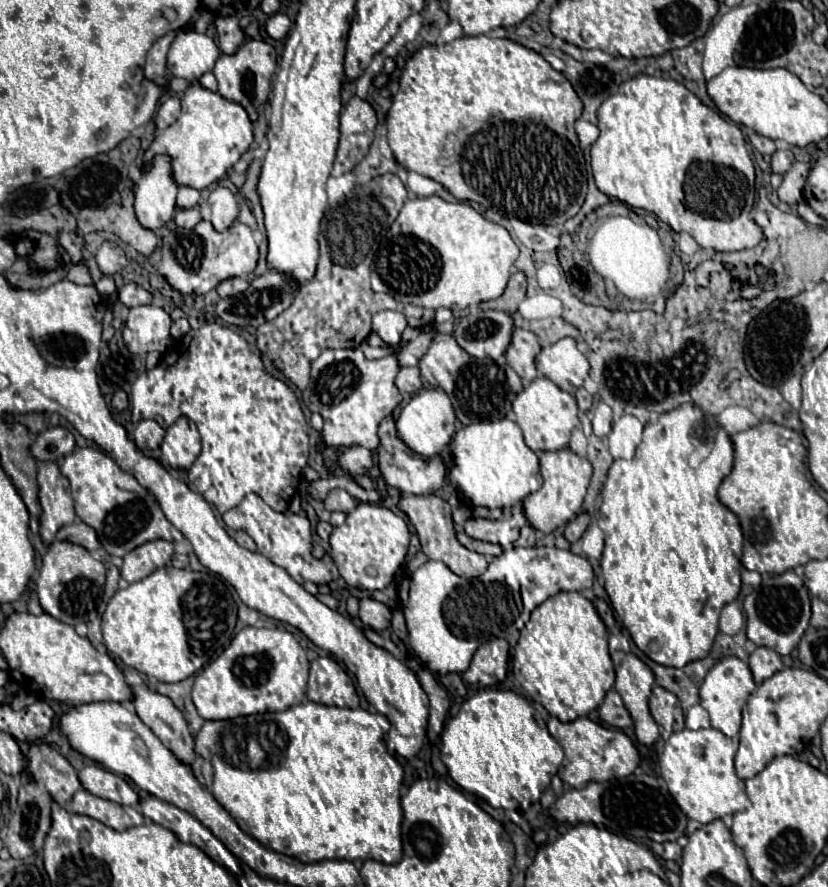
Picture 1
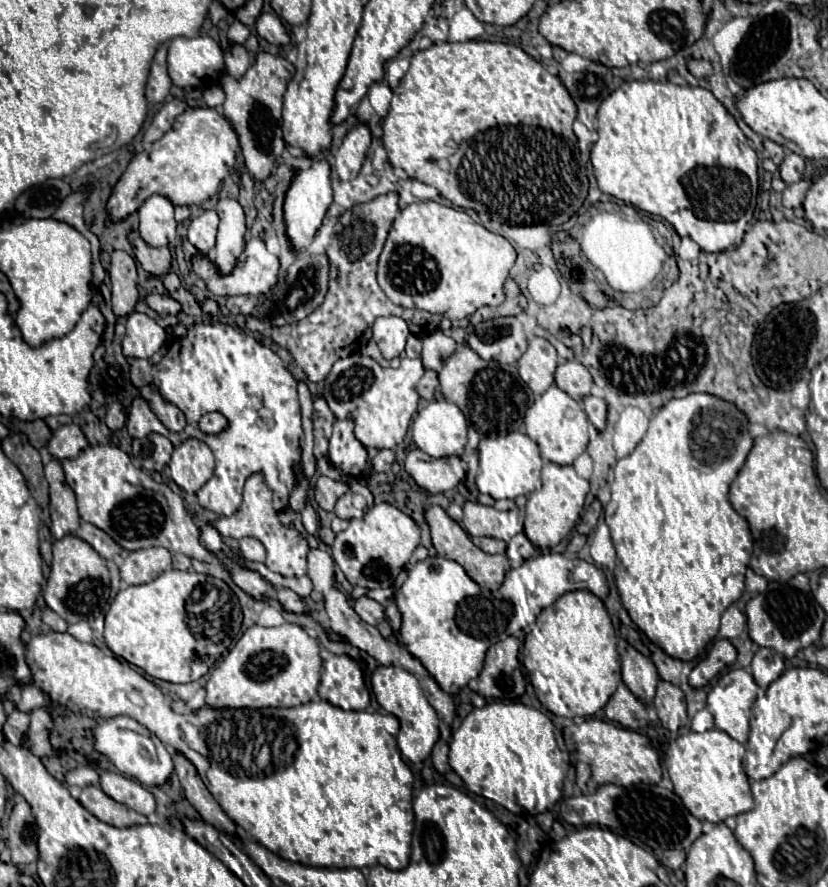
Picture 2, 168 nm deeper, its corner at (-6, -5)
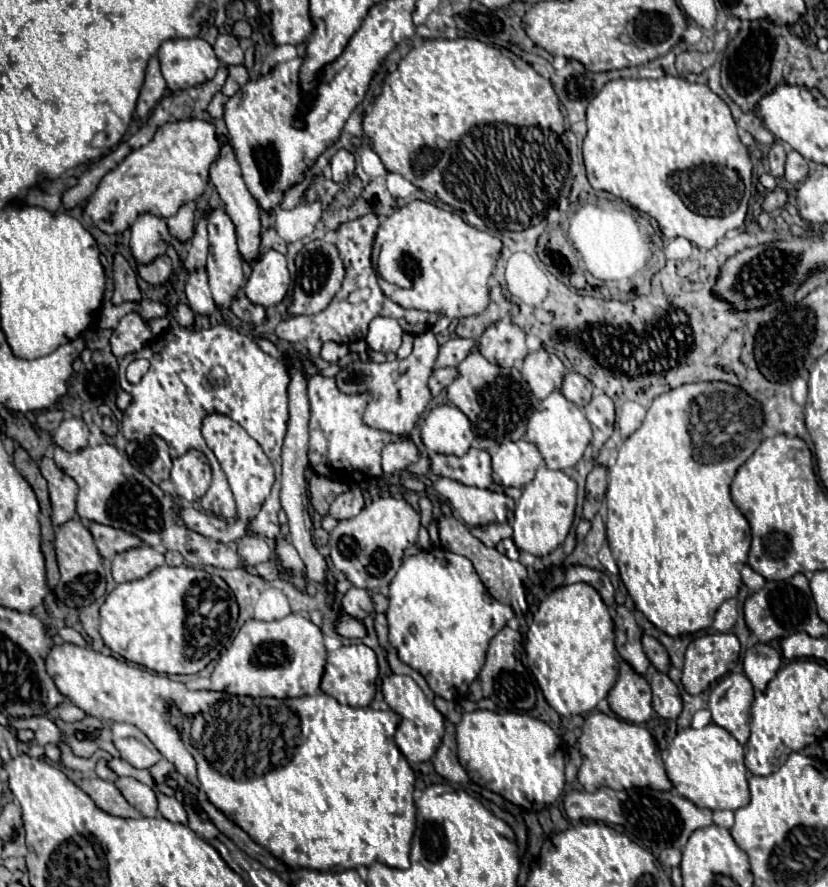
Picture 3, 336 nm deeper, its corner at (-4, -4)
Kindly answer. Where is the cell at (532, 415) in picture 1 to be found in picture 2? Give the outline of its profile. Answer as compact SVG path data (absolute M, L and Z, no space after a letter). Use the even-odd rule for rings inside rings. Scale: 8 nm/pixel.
M551 385L543 395L539 395L525 413L525 431L539 445L541 457L545 461L559 465L571 465L587 449L589 443L587 427L589 419L581 409L581 403L571 399L557 385Z

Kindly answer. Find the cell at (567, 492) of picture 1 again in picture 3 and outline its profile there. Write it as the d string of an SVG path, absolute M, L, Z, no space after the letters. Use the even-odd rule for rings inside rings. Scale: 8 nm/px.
M547 466L537 468L537 476L523 486L523 494L517 500L513 512L513 542L521 552L533 556L545 556L563 544L567 532L571 530L575 516L577 484L561 470L549 470Z

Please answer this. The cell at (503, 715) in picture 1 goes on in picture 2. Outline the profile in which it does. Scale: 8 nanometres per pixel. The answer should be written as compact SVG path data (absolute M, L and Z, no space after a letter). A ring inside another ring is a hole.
M487 703L481 709L473 709L453 733L449 745L449 765L463 779L467 789L475 795L487 797L511 813L539 815L553 809L561 799L561 787L569 769L569 753L559 729L541 711L523 703Z

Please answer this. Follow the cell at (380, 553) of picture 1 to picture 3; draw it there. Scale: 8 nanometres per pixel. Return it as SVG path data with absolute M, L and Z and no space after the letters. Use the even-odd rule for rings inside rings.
M390 495L380 497L365 506L355 518L341 520L333 528L333 532L329 534L331 560L353 586L365 590L383 590L399 570L403 552L417 542L419 526L419 514L411 508L409 502L405 502L403 498L397 500Z

